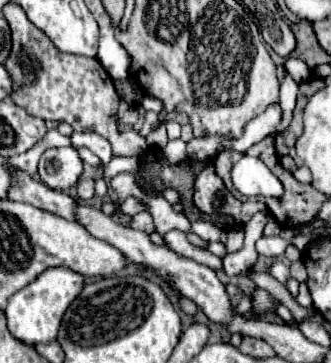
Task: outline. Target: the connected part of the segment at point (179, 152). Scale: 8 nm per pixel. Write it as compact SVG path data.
M182 138L168 140L168 144L164 148L164 156L168 158L170 164L178 164L178 162L186 160L186 142Z

